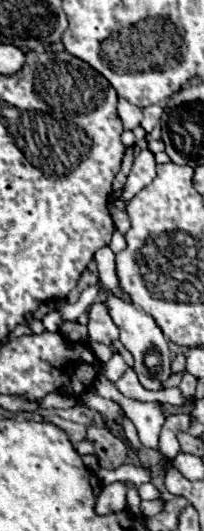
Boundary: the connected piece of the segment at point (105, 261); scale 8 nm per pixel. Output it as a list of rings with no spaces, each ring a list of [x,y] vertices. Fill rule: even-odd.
[[[104,246],[94,254],[94,260],[98,264],[98,276],[100,276],[100,284],[102,288],[106,288],[108,292],[114,292],[114,296],[122,296],[122,300],[130,300],[126,296],[126,292],[122,292],[122,288],[118,288],[118,272],[116,272],[116,262],[114,262],[114,252]]]

